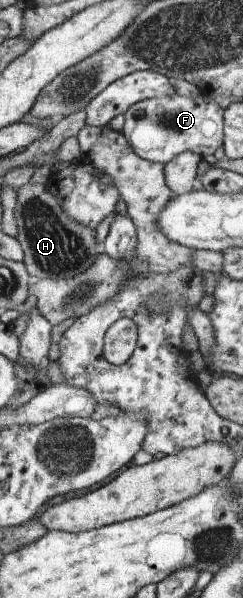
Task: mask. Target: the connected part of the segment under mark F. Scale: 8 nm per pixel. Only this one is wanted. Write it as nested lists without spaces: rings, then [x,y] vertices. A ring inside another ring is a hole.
[[[199,92],[196,97],[164,96],[145,99],[133,105],[124,114],[122,133],[127,136],[133,150],[141,158],[155,163],[171,162],[177,154],[187,151],[203,159],[217,154],[225,142],[225,107],[219,106],[209,93]]]

